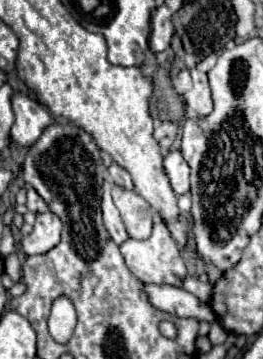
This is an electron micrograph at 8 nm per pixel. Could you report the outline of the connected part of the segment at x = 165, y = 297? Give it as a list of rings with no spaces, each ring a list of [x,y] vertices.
[[[143,284],[143,290],[149,298],[149,302],[173,316],[179,318],[195,318],[195,320],[207,320],[207,322],[215,322],[215,314],[211,310],[211,306],[201,306],[199,298],[189,294],[187,290],[179,288],[179,286],[153,286],[153,284]]]

